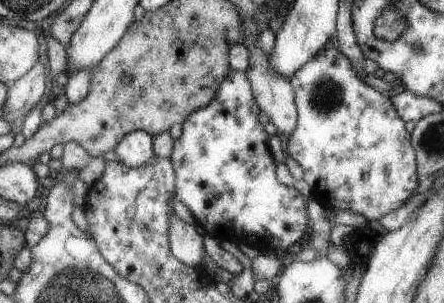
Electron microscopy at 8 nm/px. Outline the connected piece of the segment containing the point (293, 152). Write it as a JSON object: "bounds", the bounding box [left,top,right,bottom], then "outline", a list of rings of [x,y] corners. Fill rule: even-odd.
{"bounds":[284,49,419,222],"outline":[[[338,49],[323,50],[318,58],[310,58],[306,63],[303,63],[292,75],[289,77],[290,83],[293,85],[293,91],[295,92],[295,103],[297,107],[297,118],[294,131],[289,133],[288,139],[284,144],[287,155],[294,159],[298,165],[303,169],[303,180],[306,181],[308,187],[311,189],[311,197],[313,197],[322,207],[334,209],[335,211],[347,210],[351,213],[359,213],[362,217],[369,222],[372,220],[378,220],[382,215],[388,213],[397,207],[400,207],[402,203],[406,202],[406,199],[410,197],[415,188],[419,188],[417,185],[419,179],[417,178],[417,161],[414,161],[415,148],[411,145],[411,137],[408,137],[409,133],[406,133],[404,129],[404,123],[398,117],[390,98],[386,97],[384,93],[378,93],[376,89],[364,84],[361,79],[354,73],[354,67],[352,67],[347,57],[342,54]]]}

